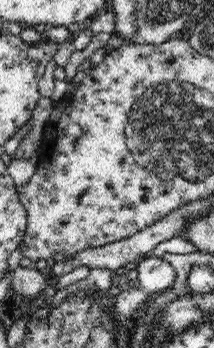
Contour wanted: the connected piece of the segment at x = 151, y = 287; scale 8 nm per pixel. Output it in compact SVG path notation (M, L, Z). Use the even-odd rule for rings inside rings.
M150 257L136 265L140 286L153 297L168 291L177 277L173 265L160 257Z

